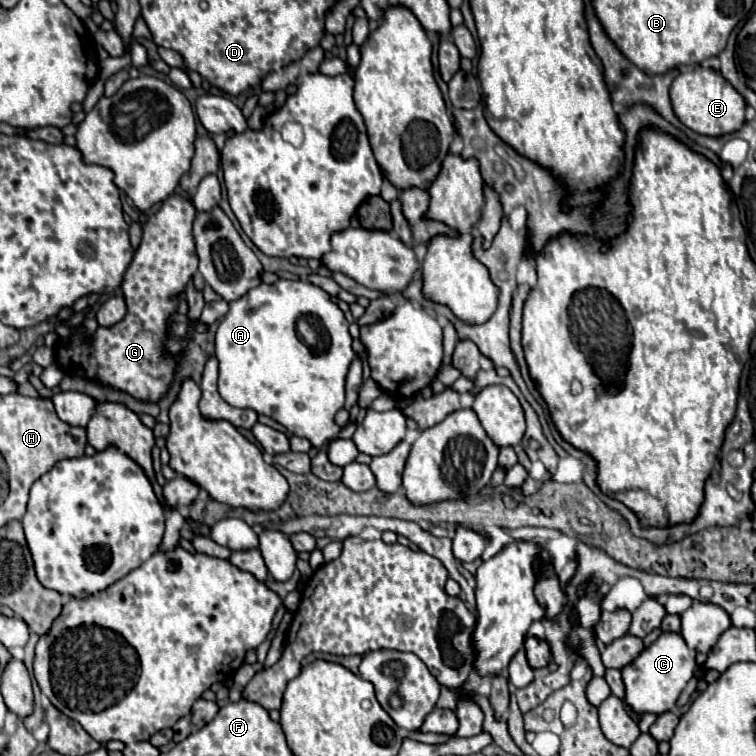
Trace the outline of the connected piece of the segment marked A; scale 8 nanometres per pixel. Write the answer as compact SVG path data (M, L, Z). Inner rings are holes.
M279 279L277 283L261 283L259 287L247 291L243 297L229 303L229 313L217 327L215 333L215 357L219 359L219 393L221 397L239 409L253 409L263 413L277 423L281 423L289 433L305 437L313 447L323 447L329 439L337 437L341 427L335 425L335 413L345 403L345 375L355 357L351 349L349 323L345 321L343 311L329 299L329 295L309 283L309 281L291 281ZM313 315L321 321L329 343L325 351L309 347L297 333L297 319Z

